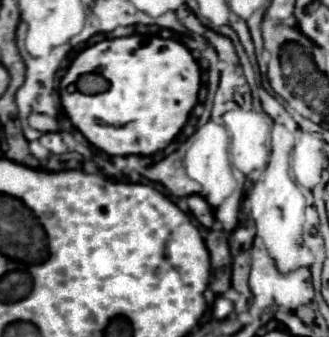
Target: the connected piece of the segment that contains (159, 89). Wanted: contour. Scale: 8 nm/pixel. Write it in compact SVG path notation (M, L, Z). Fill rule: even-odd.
M130 35L130 37L104 39L96 45L86 47L74 59L74 63L70 65L70 69L60 81L60 101L72 125L96 149L104 151L106 155L144 155L146 157L146 155L154 155L156 151L162 151L180 133L180 129L188 121L192 107L198 101L198 89L200 89L200 67L182 43L172 39L162 39L162 37ZM84 73L102 75L110 83L108 91L96 93L96 95L84 95L76 91L74 83Z

